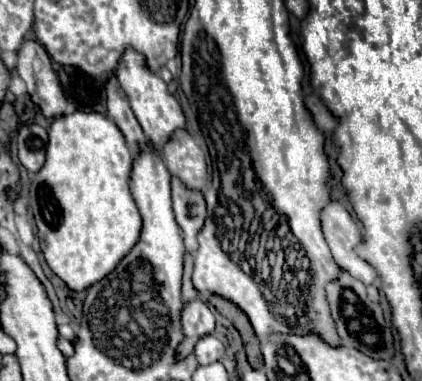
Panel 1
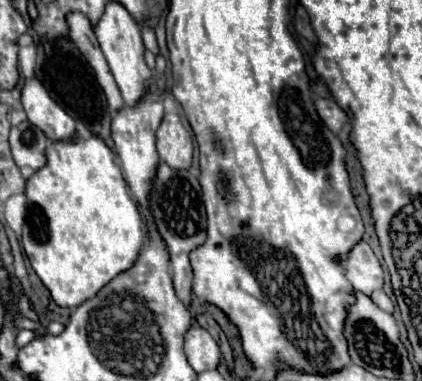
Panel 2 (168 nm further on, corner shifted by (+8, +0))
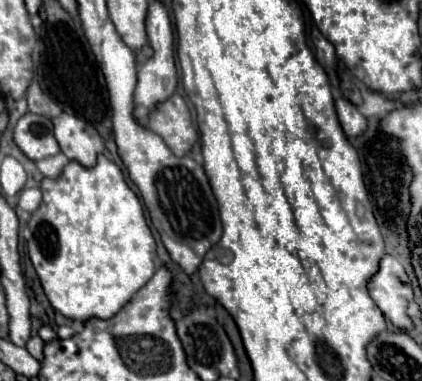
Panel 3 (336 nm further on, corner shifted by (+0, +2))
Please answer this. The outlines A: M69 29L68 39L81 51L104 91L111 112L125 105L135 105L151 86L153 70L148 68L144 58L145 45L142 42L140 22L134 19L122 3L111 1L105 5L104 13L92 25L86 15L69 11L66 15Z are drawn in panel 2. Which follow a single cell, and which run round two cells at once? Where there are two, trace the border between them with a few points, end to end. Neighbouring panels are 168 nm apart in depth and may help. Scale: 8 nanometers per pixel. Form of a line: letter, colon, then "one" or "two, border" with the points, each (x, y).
A: two, border (93, 26), (96, 42), (105, 58), (124, 103)

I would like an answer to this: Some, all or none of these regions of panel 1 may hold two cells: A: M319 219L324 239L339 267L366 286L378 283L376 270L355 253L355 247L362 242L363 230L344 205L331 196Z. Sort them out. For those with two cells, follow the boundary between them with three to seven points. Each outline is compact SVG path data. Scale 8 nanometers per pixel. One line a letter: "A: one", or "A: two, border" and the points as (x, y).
A: one

